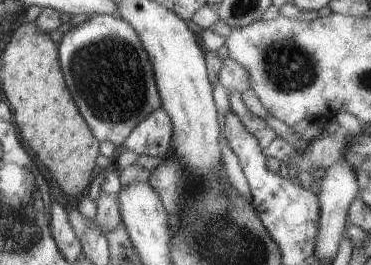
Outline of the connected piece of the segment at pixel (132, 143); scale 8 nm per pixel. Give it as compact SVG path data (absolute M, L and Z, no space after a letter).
M163 107L151 112L131 131L123 141L122 148L129 149L138 156L160 156L166 158L171 154L173 124Z

